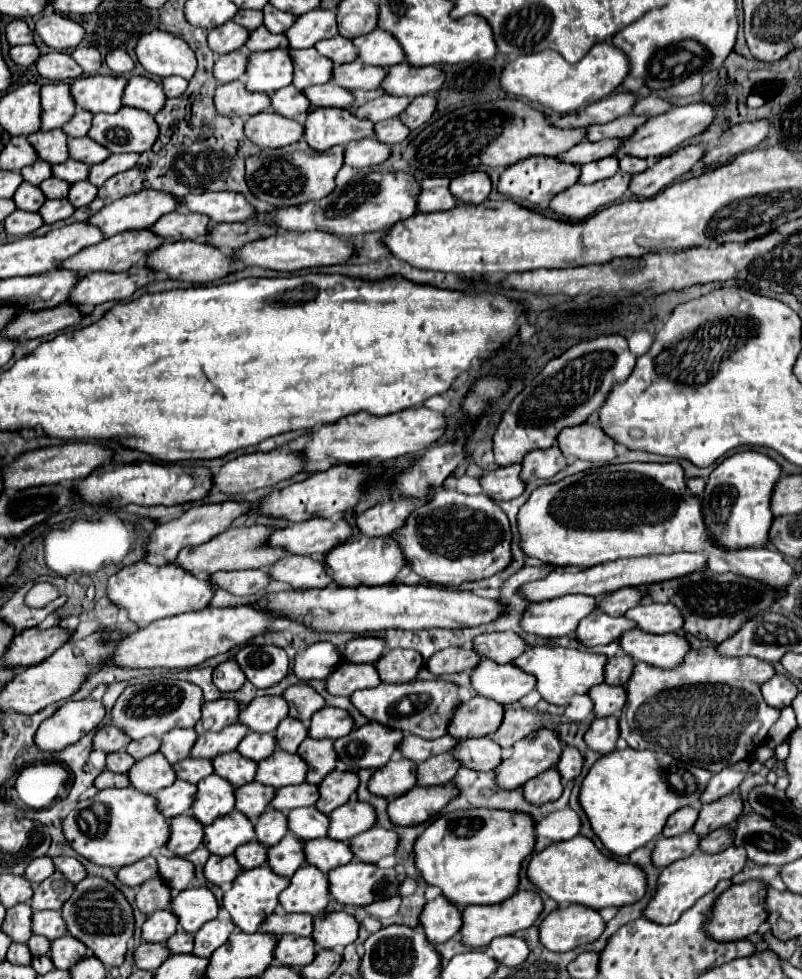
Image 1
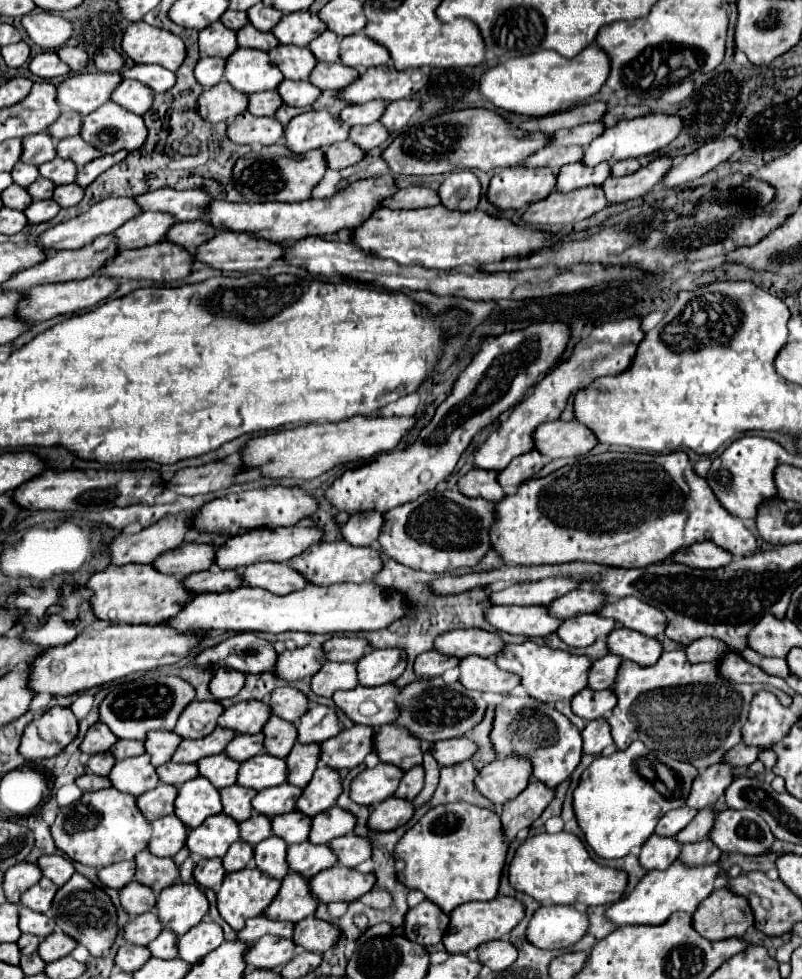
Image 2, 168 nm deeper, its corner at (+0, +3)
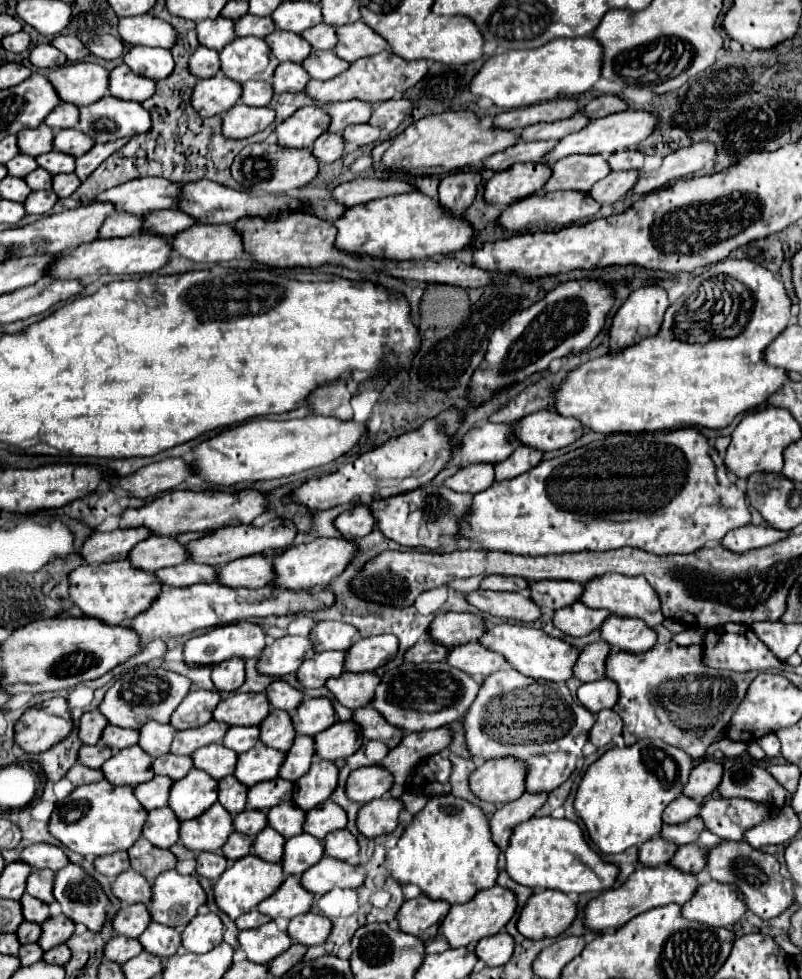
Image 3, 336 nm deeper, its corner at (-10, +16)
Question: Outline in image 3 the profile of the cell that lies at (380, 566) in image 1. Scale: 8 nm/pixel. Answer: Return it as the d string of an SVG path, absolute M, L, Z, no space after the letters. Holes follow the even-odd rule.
M316 538L308 544L292 546L278 556L274 556L274 580L268 584L272 588L286 588L286 590L310 590L310 588L322 588L332 578L340 576L342 570L348 566L348 562L354 558L356 548L346 538Z

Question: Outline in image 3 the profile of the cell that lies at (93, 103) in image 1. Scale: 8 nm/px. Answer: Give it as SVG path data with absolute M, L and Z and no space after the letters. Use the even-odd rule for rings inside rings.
M92 62L66 64L50 70L46 76L60 100L76 106L94 104L108 90L108 70Z

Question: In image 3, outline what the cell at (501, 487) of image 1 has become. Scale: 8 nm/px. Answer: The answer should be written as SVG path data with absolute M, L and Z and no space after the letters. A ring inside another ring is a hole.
M470 464L458 470L454 476L444 480L446 488L464 494L478 494L494 484L494 466L492 464Z

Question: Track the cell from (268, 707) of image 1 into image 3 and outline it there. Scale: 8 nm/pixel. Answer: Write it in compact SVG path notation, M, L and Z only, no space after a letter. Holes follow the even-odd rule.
M236 692L230 698L222 700L212 716L216 722L224 722L228 726L258 726L270 712L270 704L266 702L266 694L242 694Z

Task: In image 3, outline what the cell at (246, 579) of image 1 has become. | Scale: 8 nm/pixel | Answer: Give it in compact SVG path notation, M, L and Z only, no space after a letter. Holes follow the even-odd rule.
M184 562L170 568L162 568L154 572L158 580L162 580L162 586L190 586L190 584L210 584L216 580L218 572L212 566L196 564L196 562Z

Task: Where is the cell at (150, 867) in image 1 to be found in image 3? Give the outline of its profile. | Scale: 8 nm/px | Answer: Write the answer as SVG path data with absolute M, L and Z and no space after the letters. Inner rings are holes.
M114 852L114 854L106 854L106 856L98 856L94 860L94 868L96 872L108 876L108 878L116 878L120 872L130 868L130 860L126 852Z

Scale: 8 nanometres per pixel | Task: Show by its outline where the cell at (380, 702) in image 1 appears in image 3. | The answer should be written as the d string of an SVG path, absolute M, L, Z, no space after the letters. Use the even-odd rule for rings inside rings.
M342 672L342 676L326 680L324 686L336 696L342 706L354 710L366 706L372 700L378 682L380 678L374 672Z

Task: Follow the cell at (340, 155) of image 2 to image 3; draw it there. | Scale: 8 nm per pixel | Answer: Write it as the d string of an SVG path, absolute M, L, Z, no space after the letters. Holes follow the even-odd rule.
M324 132L322 136L318 136L318 140L312 146L312 156L322 162L322 164L332 164L334 160L338 160L342 156L344 150L344 140L338 134L330 134Z

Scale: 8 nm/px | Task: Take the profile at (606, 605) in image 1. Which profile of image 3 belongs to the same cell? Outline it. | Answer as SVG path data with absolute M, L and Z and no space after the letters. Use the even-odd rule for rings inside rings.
M542 580L542 582L530 582L530 598L534 604L538 604L540 608L550 608L550 610L558 610L564 606L574 604L580 594L582 594L582 586L574 584L574 582L560 582L560 580Z

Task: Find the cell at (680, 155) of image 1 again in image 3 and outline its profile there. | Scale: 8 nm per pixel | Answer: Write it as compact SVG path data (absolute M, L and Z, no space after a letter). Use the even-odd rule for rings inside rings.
M628 170L628 172L610 172L604 180L594 184L594 188L588 192L596 202L600 204L614 204L618 198L626 196L630 188L636 184L638 172Z

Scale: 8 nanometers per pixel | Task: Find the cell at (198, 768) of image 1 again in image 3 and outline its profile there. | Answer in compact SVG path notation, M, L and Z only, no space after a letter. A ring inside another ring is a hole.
M166 754L166 756L160 756L152 762L154 774L164 774L164 776L170 776L172 780L184 778L190 768L192 768L192 758L190 756ZM180 770L184 770L184 772L180 772Z

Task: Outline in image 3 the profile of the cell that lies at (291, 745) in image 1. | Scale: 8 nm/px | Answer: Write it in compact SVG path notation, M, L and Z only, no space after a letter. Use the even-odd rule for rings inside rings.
M270 710L266 720L260 724L260 740L268 748L288 752L294 736L296 732L292 728L292 720L284 710Z

